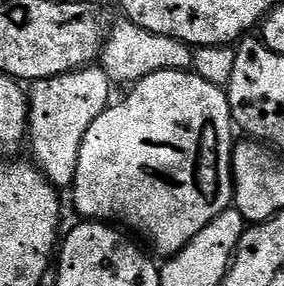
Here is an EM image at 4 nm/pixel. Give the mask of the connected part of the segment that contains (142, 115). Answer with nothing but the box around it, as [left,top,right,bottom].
[71,70,235,257]

